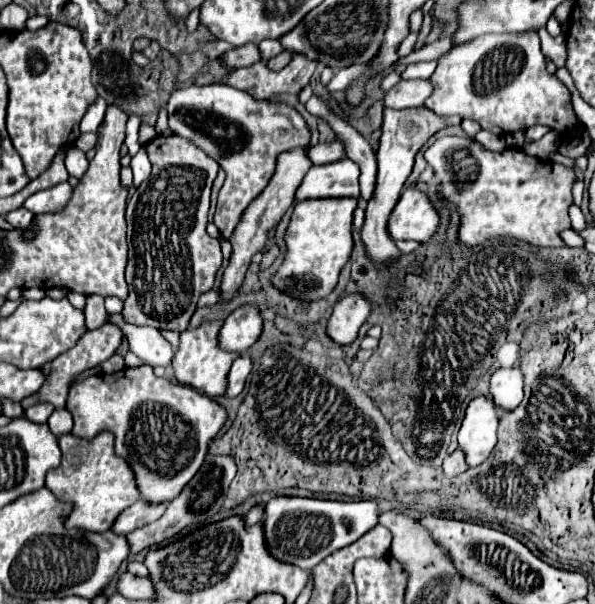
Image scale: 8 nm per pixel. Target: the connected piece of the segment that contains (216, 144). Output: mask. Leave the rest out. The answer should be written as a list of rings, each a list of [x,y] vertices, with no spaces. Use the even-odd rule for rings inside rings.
[[[229,85],[179,87],[171,93],[167,109],[169,109],[171,131],[193,141],[201,149],[205,149],[205,153],[209,153],[227,171],[227,179],[219,191],[221,201],[217,199],[217,211],[215,211],[215,225],[225,239],[229,239],[233,235],[233,231],[239,225],[241,215],[249,207],[249,203],[267,187],[267,183],[273,175],[273,169],[275,169],[277,155],[293,149],[293,147],[307,147],[309,139],[311,139],[305,119],[293,107],[289,107],[285,103],[273,103],[273,101],[255,101],[249,93],[229,87]]]

